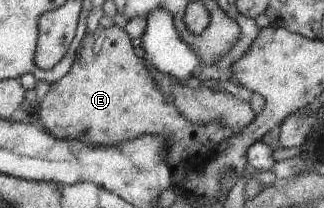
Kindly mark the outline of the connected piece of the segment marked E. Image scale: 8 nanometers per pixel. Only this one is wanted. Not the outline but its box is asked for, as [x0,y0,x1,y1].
[39,25,229,188]

